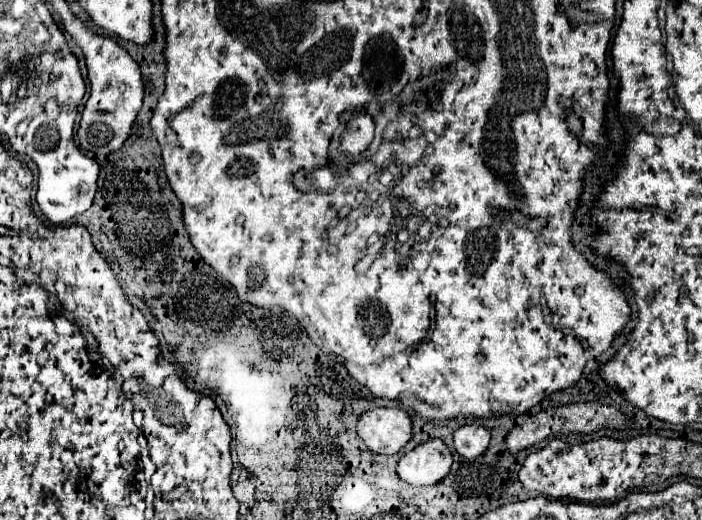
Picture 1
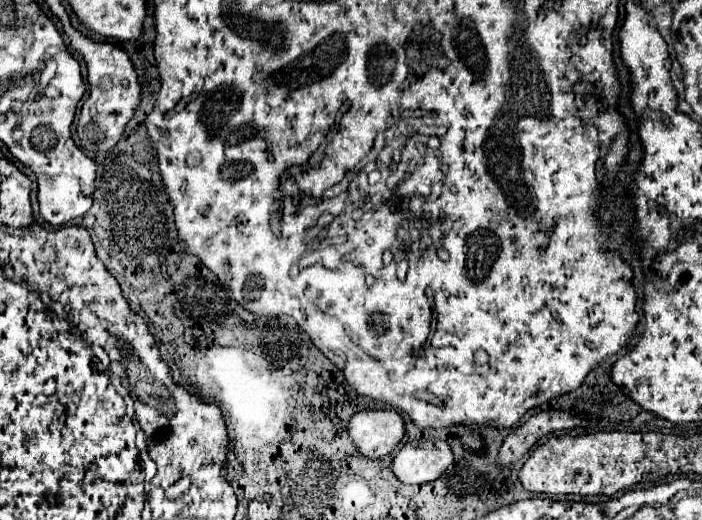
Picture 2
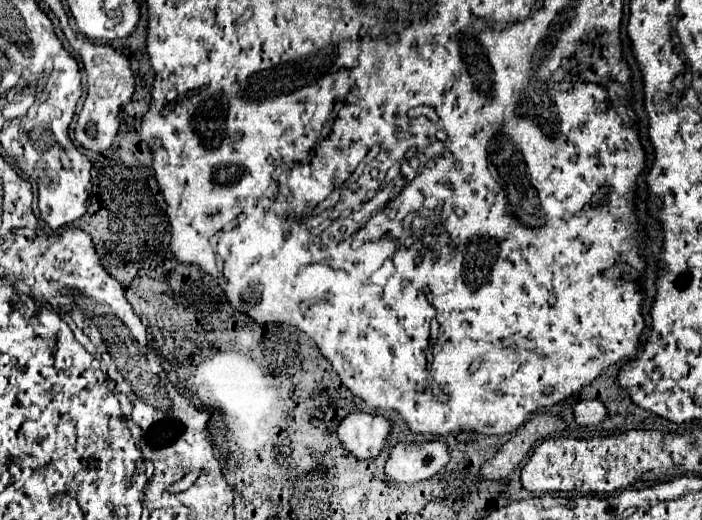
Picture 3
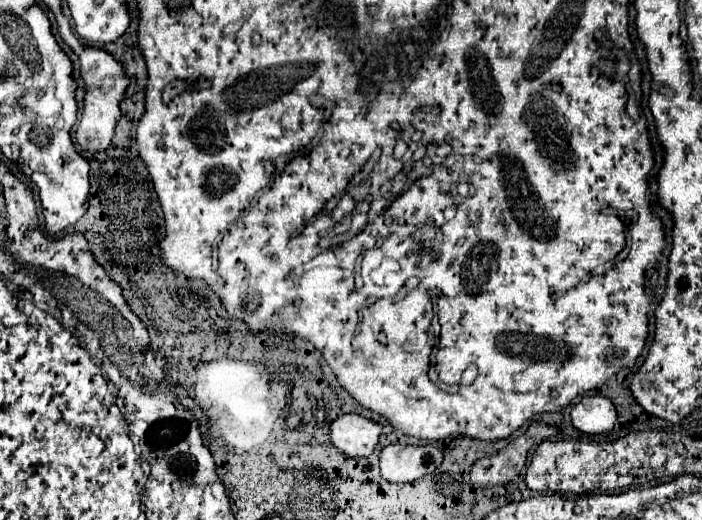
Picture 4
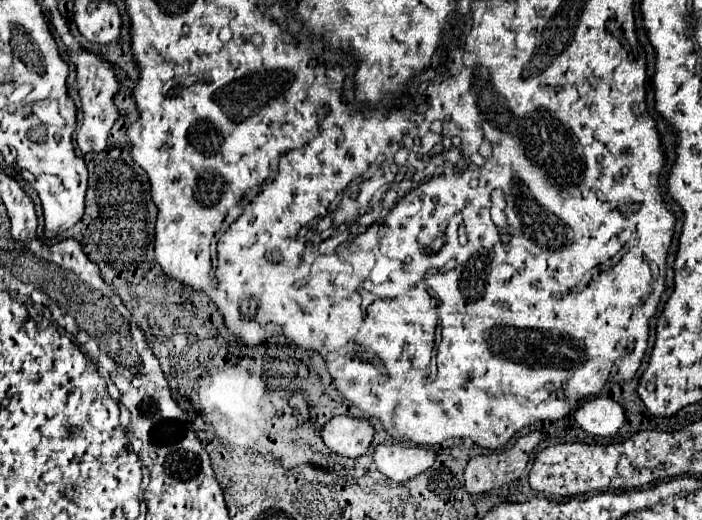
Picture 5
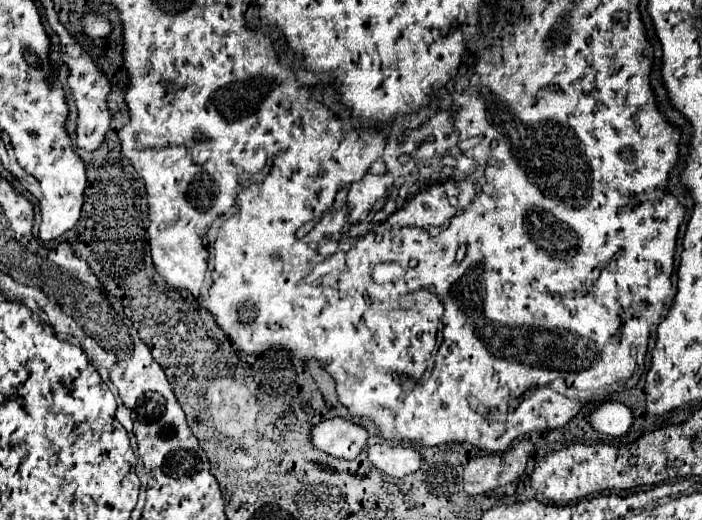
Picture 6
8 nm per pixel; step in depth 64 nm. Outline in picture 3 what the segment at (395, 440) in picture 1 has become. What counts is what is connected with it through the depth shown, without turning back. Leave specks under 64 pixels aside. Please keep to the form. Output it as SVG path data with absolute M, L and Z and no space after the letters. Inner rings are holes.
M354 412L338 428L338 438L356 458L374 458L388 444L392 420L388 416Z

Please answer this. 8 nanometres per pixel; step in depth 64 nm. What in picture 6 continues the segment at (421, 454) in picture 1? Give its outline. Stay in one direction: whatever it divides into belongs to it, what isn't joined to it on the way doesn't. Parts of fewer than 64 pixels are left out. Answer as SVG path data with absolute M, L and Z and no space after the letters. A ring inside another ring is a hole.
M388 442L370 446L368 458L378 470L382 470L394 478L408 476L408 474L416 472L416 468L420 468L420 464L422 464L422 456L414 448L404 448L400 444L396 446L396 444L388 444Z

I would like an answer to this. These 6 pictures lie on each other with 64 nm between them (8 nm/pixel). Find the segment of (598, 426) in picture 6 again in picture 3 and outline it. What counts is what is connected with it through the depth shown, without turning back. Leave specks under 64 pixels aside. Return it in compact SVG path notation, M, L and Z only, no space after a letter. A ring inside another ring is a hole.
M580 402L576 406L576 422L582 426L588 424L600 424L606 420L606 408L604 406L592 406L592 402Z

